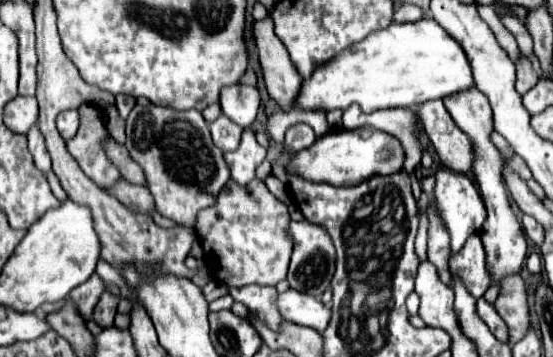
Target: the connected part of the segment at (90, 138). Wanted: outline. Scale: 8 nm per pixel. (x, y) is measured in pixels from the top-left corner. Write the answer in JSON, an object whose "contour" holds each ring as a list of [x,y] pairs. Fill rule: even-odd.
{"contour":[[[81,105],[79,115],[81,127],[77,135],[67,141],[67,149],[91,181],[95,181],[99,187],[109,187],[121,177],[121,173],[107,159],[103,147],[99,147],[99,135],[107,135],[103,111],[95,105]]]}

